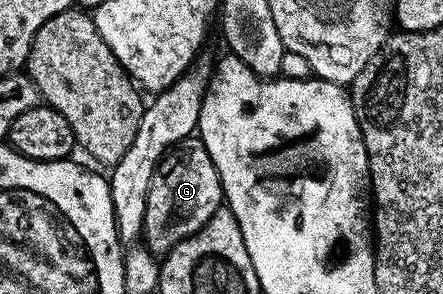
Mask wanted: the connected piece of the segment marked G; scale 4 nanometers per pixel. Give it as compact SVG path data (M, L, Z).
M199 137L183 138L176 146L170 147L156 165L154 176L150 180L150 188L146 196L146 216L144 217L143 241L149 250L157 256L163 256L175 248L179 242L194 236L215 216L224 202L224 189L220 183L218 172L214 168L214 160L210 160L210 152L200 143Z

